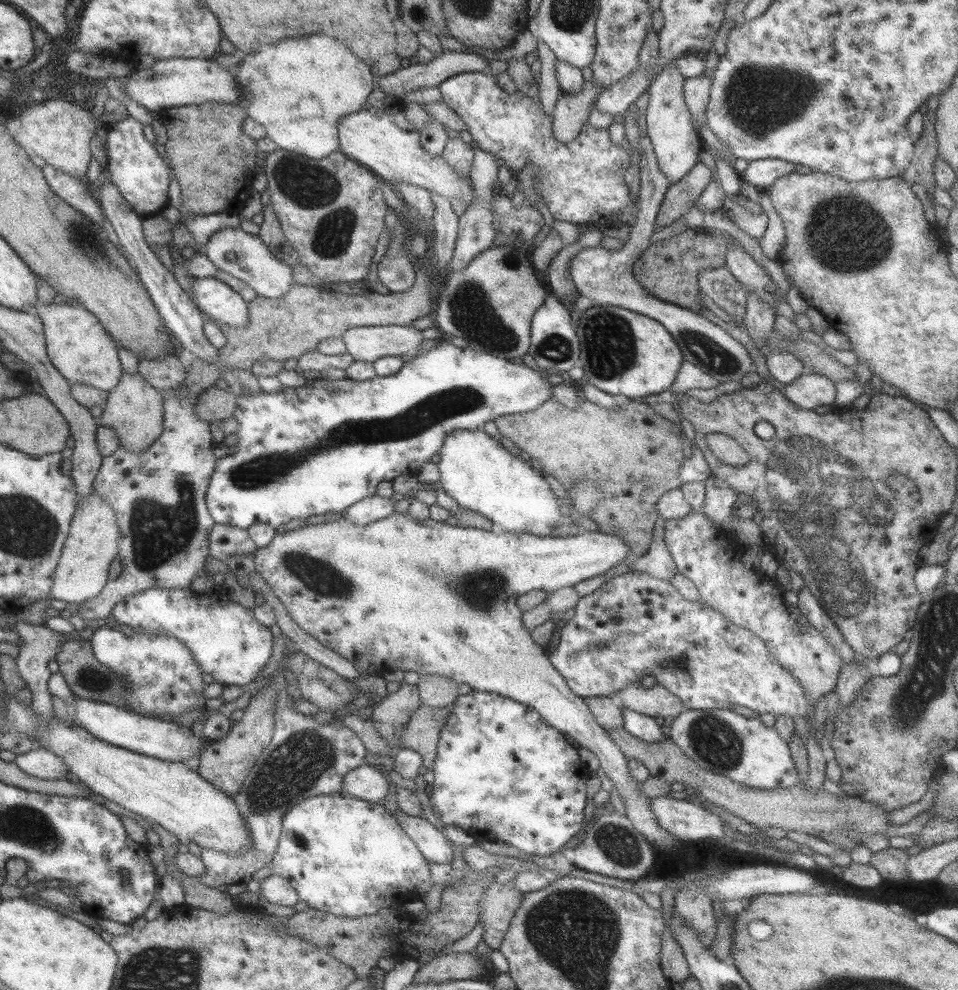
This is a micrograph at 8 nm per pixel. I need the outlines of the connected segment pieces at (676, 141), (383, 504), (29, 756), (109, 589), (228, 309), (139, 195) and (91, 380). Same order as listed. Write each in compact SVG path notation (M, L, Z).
M671 59L654 76L652 83L646 90L648 93L645 115L646 135L651 141L659 165L658 169L670 180L670 184L677 182L697 164L697 154L704 149L684 101L684 79L677 68L676 59Z
M373 493L371 496L362 498L348 506L341 518L345 518L347 522L354 525L364 525L375 522L375 520L382 520L394 514L394 501L396 499L397 497L383 498Z
M41 747L17 755L14 764L25 774L47 781L65 779L68 774L67 765L63 764L63 760Z
M171 353L161 355L156 359L138 360L138 374L149 386L156 388L162 396L162 433L150 442L145 450L134 453L119 447L109 456L102 457L100 465L92 480L92 489L109 503L109 508L115 514L119 529L118 559L122 564L121 574L108 581L95 598L80 603L77 614L87 622L109 616L113 605L125 595L135 594L146 588L181 588L189 585L195 576L207 573L203 563L208 551L208 532L214 525L204 496L206 488L213 474L218 458L213 455L213 448L217 446L209 433L209 423L198 419L192 405L192 399L183 395L174 395L179 385L185 381L185 368L177 356Z
M195 278L191 302L211 322L241 327L247 322L247 303L227 284L214 278Z
M127 117L107 125L106 166L110 181L119 189L137 216L145 218L157 214L168 204L169 168L161 154L149 143L141 131L142 122Z
M62 299L51 304L37 303L32 311L42 320L47 356L62 378L70 384L87 384L107 392L117 386L123 372L117 359L118 347L93 314L79 305L65 304Z

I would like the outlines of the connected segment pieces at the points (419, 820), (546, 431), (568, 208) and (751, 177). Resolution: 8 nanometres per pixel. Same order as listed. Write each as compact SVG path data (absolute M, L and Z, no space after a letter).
M397 809L393 814L403 832L414 842L423 859L429 863L449 865L454 860L450 842L424 817L409 816Z
M552 398L545 400L532 411L504 414L497 417L496 424L500 436L508 438L513 444L526 452L532 462L536 462L561 484L569 484L579 476L593 480L600 490L600 499L591 512L591 521L603 534L614 534L628 546L629 552L641 556L651 544L651 530L658 518L656 504L659 497L680 485L679 469L683 464L681 438L686 438L677 425L663 416L649 411L647 403L629 402L625 406L608 409L579 398L576 407L568 407Z
M487 71L460 72L446 78L438 84L442 94L441 101L458 114L465 124L465 130L471 135L476 148L490 152L502 159L509 172L515 177L525 163L533 164L534 177L539 173L539 192L553 219L587 223L590 226L613 226L619 224L618 214L624 206L634 203L630 190L623 181L623 173L629 166L628 151L620 146L613 146L605 128L593 128L588 121L581 127L579 134L568 142L561 144L552 135L552 117L543 112L537 95L534 98L525 96L522 92L505 92L494 76Z
M778 158L748 161L748 166L739 174L740 182L754 186L758 191L770 187L780 176L790 173L795 164Z

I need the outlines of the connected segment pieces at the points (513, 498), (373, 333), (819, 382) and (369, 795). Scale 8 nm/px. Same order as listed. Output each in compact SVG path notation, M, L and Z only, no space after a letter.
M482 429L452 430L445 435L438 453L438 483L460 508L481 514L505 532L551 536L552 530L562 524L562 508L541 474Z
M385 325L385 326L356 326L346 330L341 338L346 346L346 352L349 353L354 360L363 362L375 362L375 360L384 356L400 357L403 354L418 354L417 346L423 342L422 330L413 328L413 325Z
M803 373L783 388L783 396L797 406L813 410L816 406L831 405L835 400L834 383L816 373Z
M366 763L349 770L341 780L341 794L374 803L382 802L388 789L380 770Z

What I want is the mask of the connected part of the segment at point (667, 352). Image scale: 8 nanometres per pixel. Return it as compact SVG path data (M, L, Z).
M593 305L579 316L575 322L580 344L578 365L583 369L586 383L607 394L623 394L633 400L658 394L673 385L683 358L662 324L617 306Z

